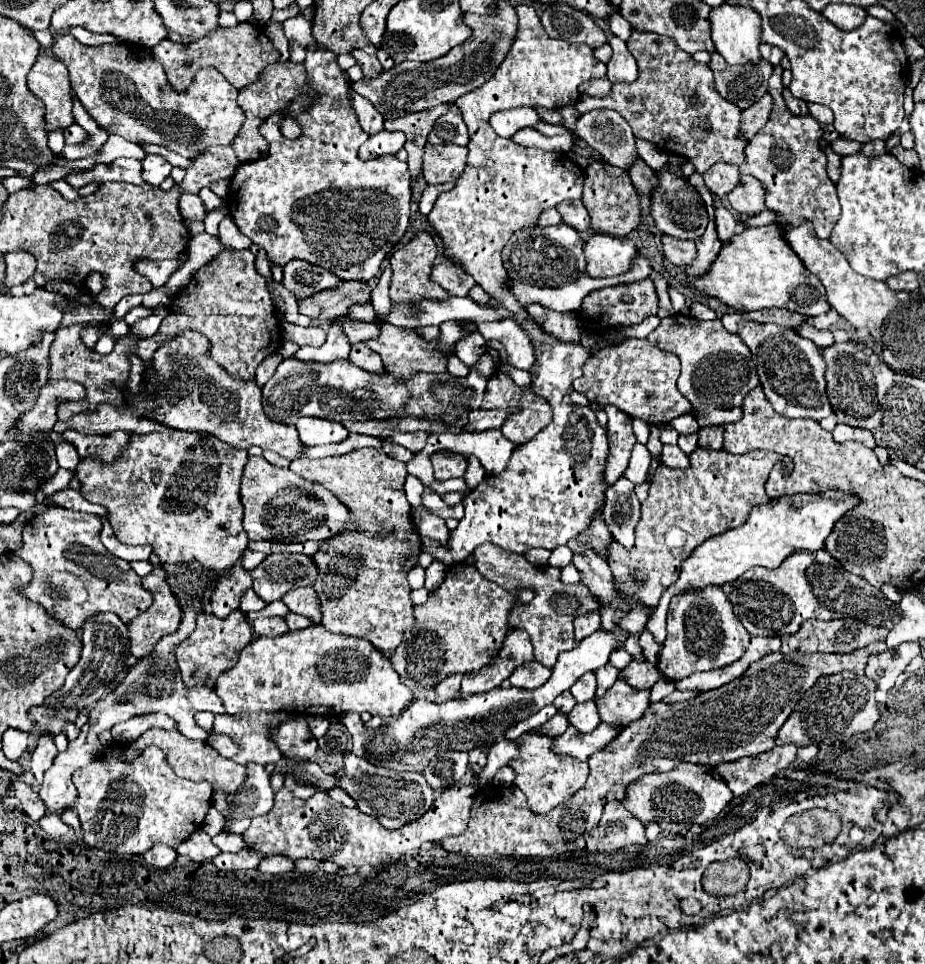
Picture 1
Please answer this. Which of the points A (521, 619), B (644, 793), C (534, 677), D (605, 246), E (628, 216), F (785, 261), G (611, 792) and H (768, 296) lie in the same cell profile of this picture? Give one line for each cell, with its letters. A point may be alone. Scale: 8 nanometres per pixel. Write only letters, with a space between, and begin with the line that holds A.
A
B
C
D
E
F H
G

